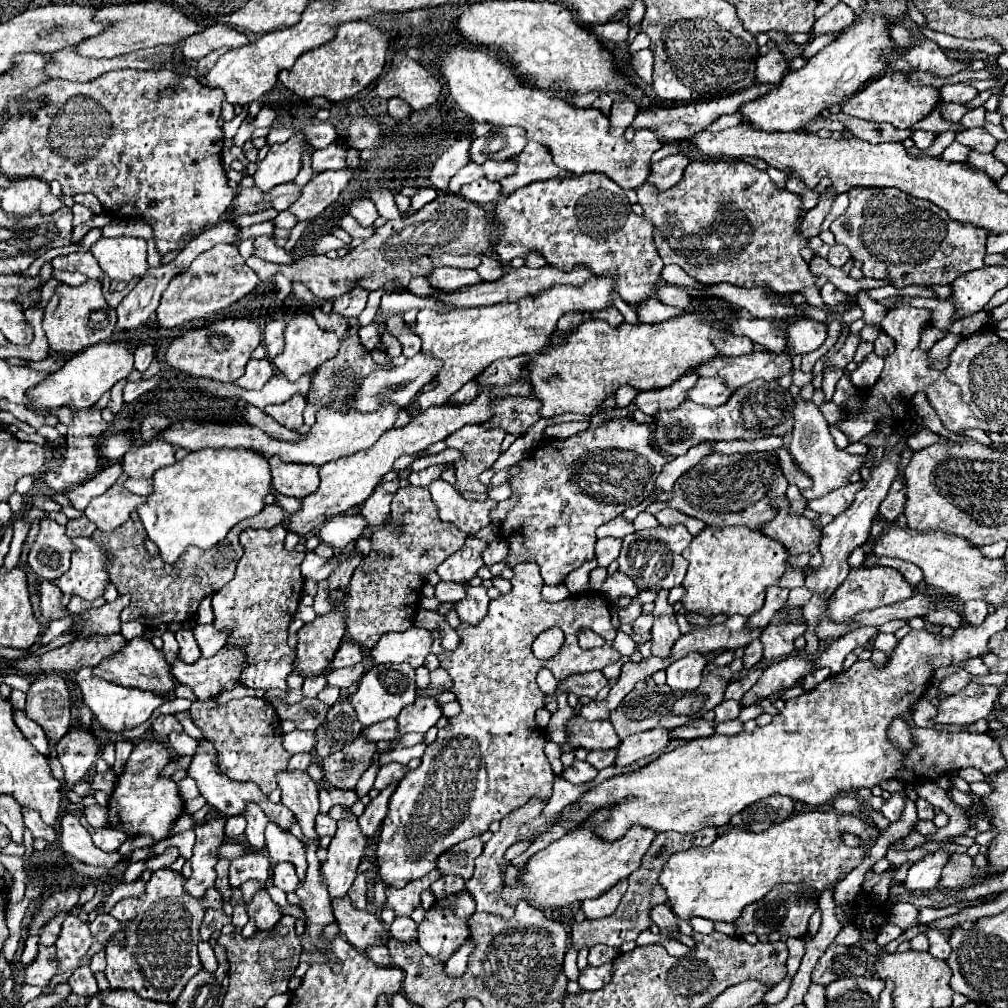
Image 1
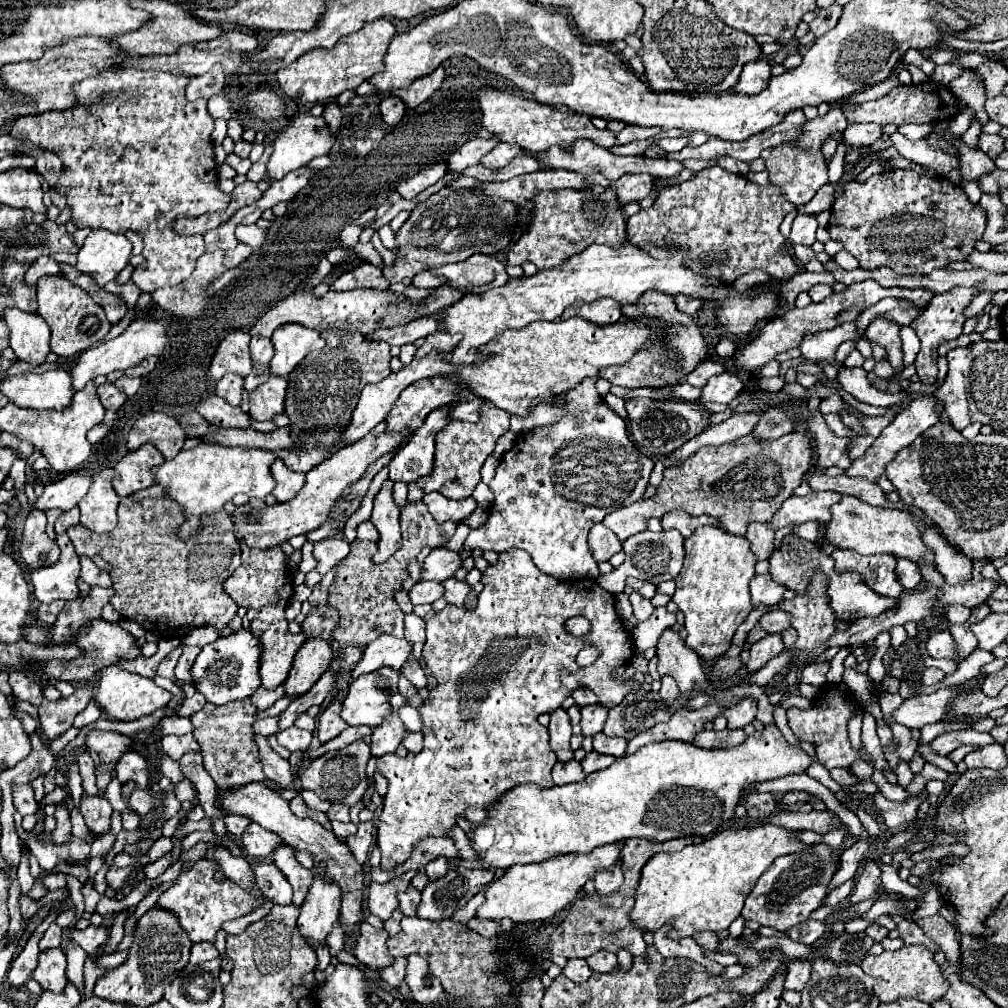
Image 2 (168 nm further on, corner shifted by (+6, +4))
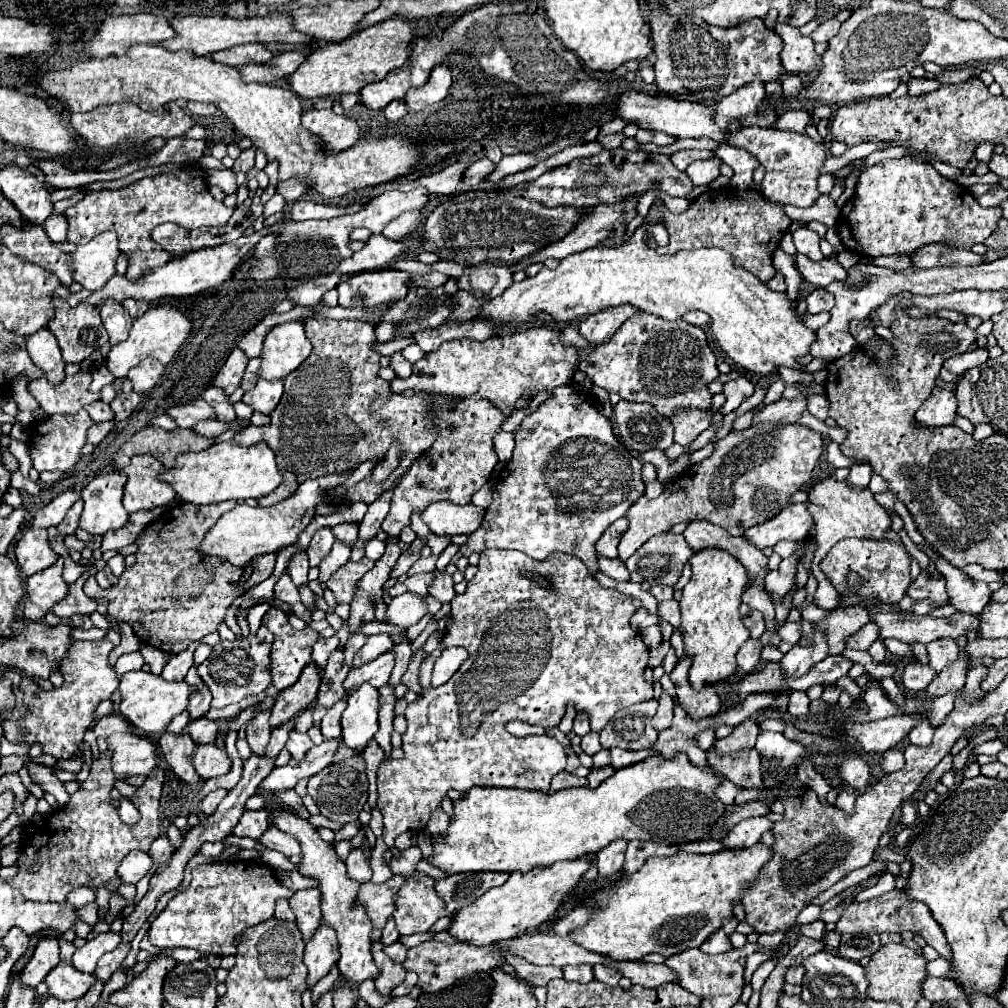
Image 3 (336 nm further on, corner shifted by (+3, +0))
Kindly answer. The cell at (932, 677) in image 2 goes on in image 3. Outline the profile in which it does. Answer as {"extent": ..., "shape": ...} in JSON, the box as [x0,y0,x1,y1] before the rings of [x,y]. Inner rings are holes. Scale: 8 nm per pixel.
{"extent":[903,663,937,693],"shape":[[[909,663],[903,671],[903,685],[909,691],[923,693],[927,685],[937,677],[937,671],[931,669],[929,665],[919,665],[919,663]]]}

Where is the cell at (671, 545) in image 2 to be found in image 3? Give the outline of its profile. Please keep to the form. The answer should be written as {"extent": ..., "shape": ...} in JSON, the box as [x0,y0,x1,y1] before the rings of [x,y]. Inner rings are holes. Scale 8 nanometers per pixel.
{"extent":[627,533,693,587],"shape":[[[659,533],[633,553],[627,561],[627,569],[633,583],[647,581],[651,585],[673,587],[691,555],[693,551],[683,535]]]}

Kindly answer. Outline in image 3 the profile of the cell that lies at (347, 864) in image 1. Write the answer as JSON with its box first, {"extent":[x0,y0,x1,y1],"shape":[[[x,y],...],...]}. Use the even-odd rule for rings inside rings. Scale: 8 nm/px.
{"extent":[305,921,339,985],"shape":[[[321,921],[319,929],[305,943],[305,965],[309,967],[307,985],[315,985],[321,977],[325,977],[333,963],[339,961],[339,945],[335,941],[335,929]]]}

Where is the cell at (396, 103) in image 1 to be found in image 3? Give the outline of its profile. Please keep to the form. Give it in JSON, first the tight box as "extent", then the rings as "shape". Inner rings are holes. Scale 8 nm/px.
{"extent":[383,101,407,123],"shape":[[[391,101],[391,103],[383,109],[383,113],[385,113],[385,119],[387,119],[387,121],[395,123],[395,121],[399,121],[399,119],[407,113],[407,105],[405,105],[405,101]]]}

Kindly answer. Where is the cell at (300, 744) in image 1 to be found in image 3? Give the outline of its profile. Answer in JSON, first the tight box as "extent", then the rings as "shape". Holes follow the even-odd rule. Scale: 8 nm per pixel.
{"extent":[285,731,313,759],"shape":[[[291,731],[285,749],[291,753],[293,759],[303,759],[305,753],[313,747],[313,741],[307,733],[299,733],[299,731]]]}

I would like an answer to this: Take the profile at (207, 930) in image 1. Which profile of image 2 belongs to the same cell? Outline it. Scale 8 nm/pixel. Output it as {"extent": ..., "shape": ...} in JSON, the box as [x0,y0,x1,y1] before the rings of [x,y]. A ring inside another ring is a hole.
{"extent":[158,859,266,943],"shape":[[[202,859],[190,871],[182,873],[176,879],[176,883],[158,899],[158,907],[172,911],[178,917],[180,927],[188,933],[192,943],[202,943],[202,941],[214,943],[216,933],[220,931],[224,921],[248,915],[266,903],[266,897],[260,895],[258,887],[254,887],[252,891],[245,891],[226,877],[222,881],[216,881],[214,875],[216,875],[216,865],[208,859]]]}

